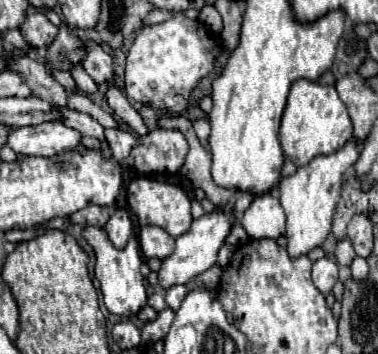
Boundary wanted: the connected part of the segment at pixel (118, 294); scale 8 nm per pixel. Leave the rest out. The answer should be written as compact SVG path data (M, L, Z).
M85 224L83 226L83 238L87 240L87 244L93 248L97 264L95 264L95 278L101 284L101 292L103 292L103 302L107 306L107 310L115 316L135 316L145 304L147 304L147 294L145 294L145 286L143 286L143 276L139 272L143 260L141 260L141 252L139 252L139 242L137 238L131 238L127 242L127 246L123 250L115 248L107 236L105 228L99 226L91 226Z

